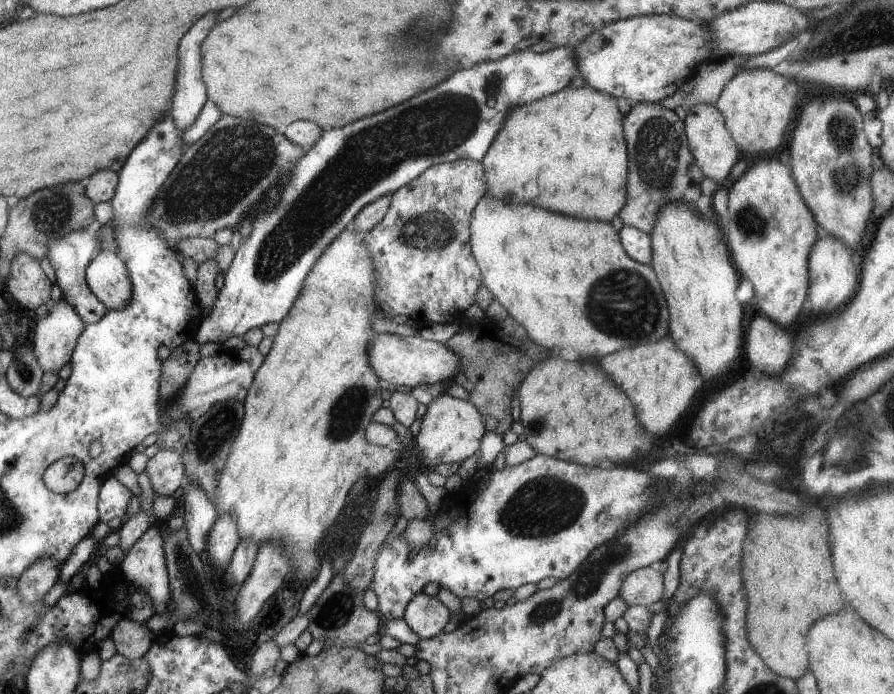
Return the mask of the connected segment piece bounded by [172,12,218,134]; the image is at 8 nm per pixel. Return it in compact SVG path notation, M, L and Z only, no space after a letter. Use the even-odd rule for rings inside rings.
M210 12L202 22L198 22L194 26L194 30L190 30L190 34L184 34L182 40L180 40L180 54L178 54L178 74L176 74L176 84L174 84L174 114L176 114L177 127L183 132L192 126L195 118L202 110L203 104L206 102L206 88L204 88L204 82L202 82L202 76L200 76L200 70L202 70L202 60L200 60L200 44L202 40L208 36L210 28L216 24L216 18L218 14L216 12Z

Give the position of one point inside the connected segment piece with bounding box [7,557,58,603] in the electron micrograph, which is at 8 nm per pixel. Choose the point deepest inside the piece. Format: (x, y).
(36, 581)

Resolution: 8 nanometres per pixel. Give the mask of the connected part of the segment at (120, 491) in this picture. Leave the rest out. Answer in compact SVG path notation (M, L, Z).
M115 477L107 478L102 482L100 504L98 505L103 522L107 523L112 518L125 519L131 500L133 500L132 491Z

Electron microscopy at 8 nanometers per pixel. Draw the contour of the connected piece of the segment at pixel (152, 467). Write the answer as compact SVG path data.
M160 449L149 458L144 471L150 477L156 496L172 496L184 484L185 466L176 449Z

